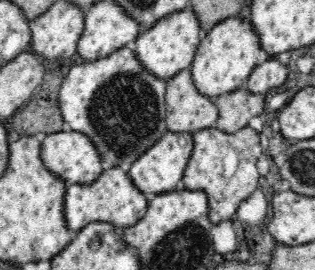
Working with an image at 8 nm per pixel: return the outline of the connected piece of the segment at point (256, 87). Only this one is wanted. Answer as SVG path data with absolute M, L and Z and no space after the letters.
M271 56L263 64L259 64L252 70L247 79L247 89L253 94L264 96L272 90L285 84L288 68L277 60L277 56Z

